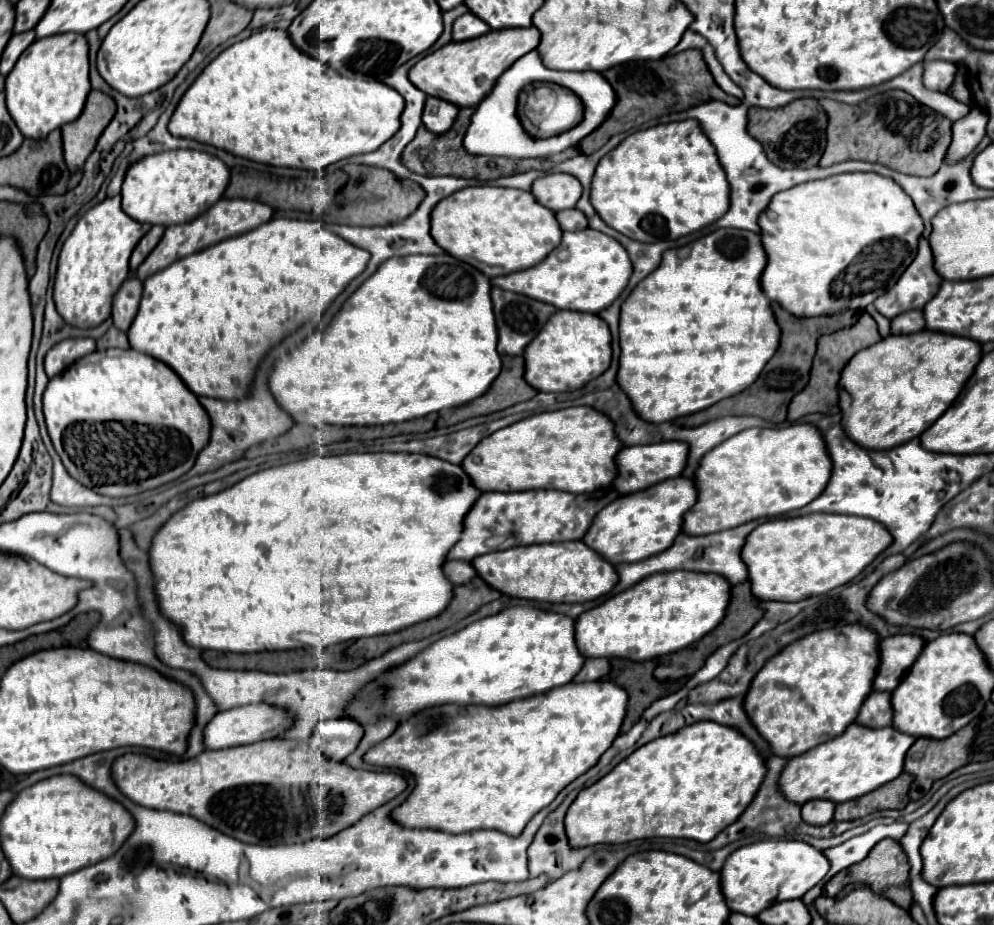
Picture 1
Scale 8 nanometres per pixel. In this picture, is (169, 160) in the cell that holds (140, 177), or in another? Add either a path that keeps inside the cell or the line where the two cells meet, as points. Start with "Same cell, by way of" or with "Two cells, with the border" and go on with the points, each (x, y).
Same cell, by way of (154, 171)

